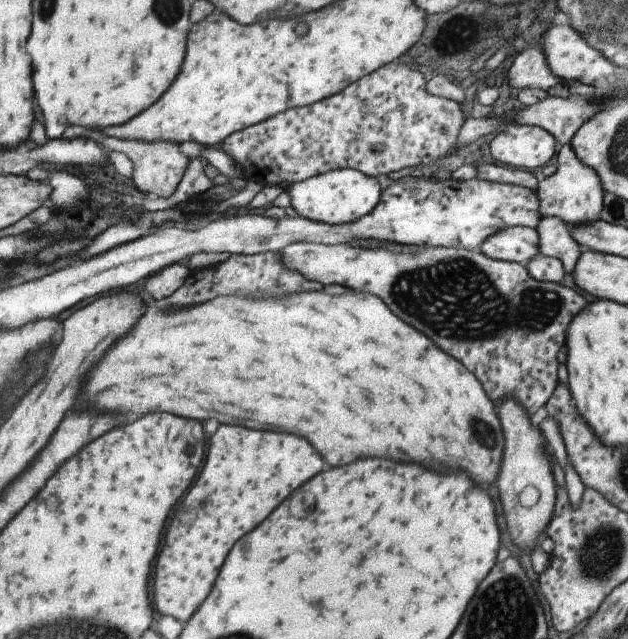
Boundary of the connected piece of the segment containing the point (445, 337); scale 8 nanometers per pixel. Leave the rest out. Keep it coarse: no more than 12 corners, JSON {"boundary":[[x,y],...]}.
{"boundary":[[295,242],[528,418],[588,305],[466,249]]}

